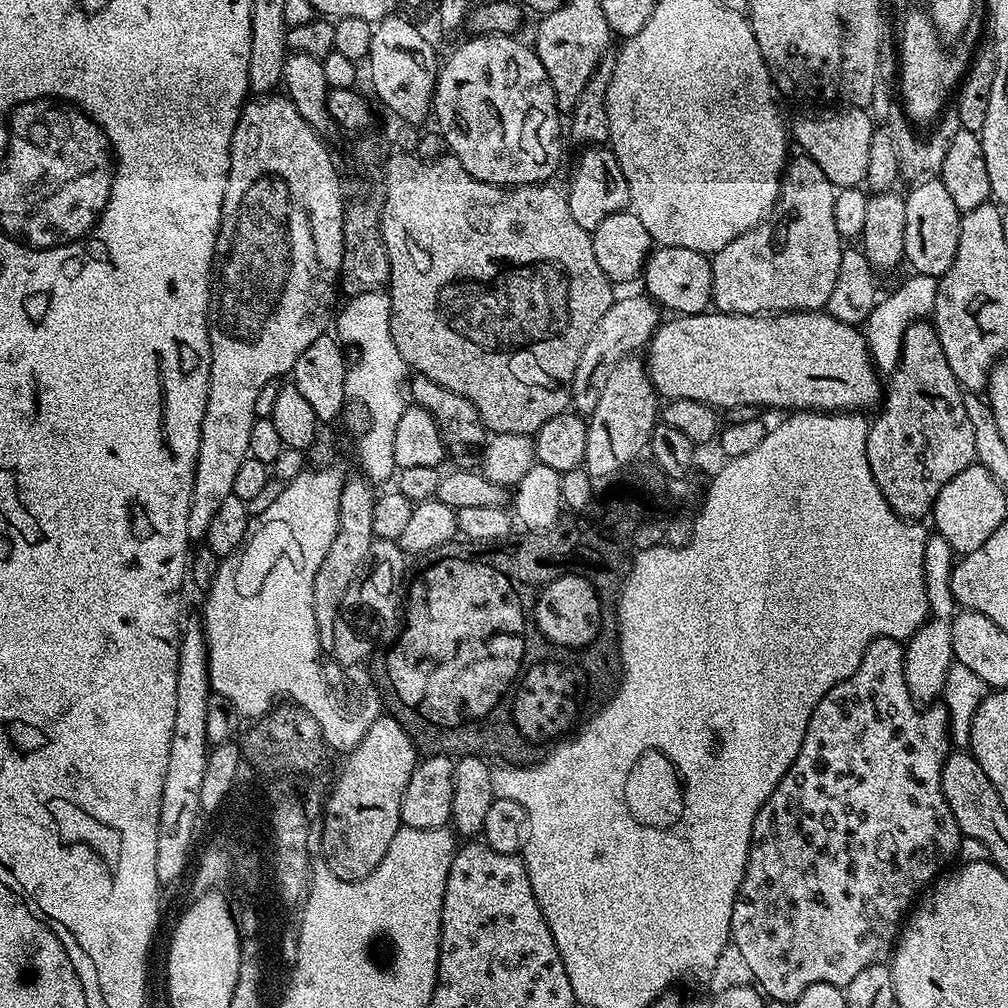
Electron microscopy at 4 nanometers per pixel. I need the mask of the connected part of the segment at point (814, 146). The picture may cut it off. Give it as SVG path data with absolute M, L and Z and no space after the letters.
M862 108L847 110L824 110L821 116L804 116L790 132L801 144L803 151L818 166L822 166L822 174L830 178L837 189L859 187L865 181L866 167L870 158L870 142L876 131L871 115Z

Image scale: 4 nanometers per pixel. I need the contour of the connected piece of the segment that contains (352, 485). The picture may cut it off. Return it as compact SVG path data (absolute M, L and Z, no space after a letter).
M355 475L343 481L340 490L340 524L336 528L334 542L330 542L330 550L326 550L326 558L322 558L322 566L318 566L318 574L314 574L314 622L321 649L324 650L334 646L334 618L338 618L342 598L350 582L354 582L374 539L374 502L377 493L372 492L373 485L363 475Z

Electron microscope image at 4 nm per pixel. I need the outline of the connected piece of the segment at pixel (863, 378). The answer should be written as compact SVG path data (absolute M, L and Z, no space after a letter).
M709 311L698 316L673 315L665 319L657 328L655 334L646 345L646 363L648 376L657 393L665 401L678 398L694 398L703 404L710 404L717 410L727 410L732 407L750 404L757 410L763 408L788 408L784 410L803 410L806 412L860 412L873 404L879 405L882 400L882 380L873 363L872 353L868 350L868 341L864 339L863 331L857 325L835 320L827 311L819 312L777 312L762 316L732 316L729 312Z

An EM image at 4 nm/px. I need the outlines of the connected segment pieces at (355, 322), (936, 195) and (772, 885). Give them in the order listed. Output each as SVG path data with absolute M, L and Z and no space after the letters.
M387 291L349 296L343 302L344 309L341 312L339 309L334 320L334 332L349 349L356 348L356 361L351 361L346 374L346 397L349 401L357 400L368 411L369 420L368 429L360 440L359 471L372 482L391 481L397 471L394 434L398 430L398 418L402 418L406 407L406 377L410 369L392 341Z
M940 179L915 185L906 196L906 238L904 260L913 273L921 272L937 278L944 276L958 254L961 212L954 206L954 198L946 191Z
M878 636L870 642L866 654L862 654L858 670L854 670L850 678L838 682L838 686L831 688L822 702L814 706L814 714L810 714L806 738L802 738L798 758L794 758L782 782L778 782L774 794L766 798L762 810L758 810L754 818L746 870L732 911L730 940L734 948L736 944L736 952L744 959L749 974L753 976L751 979L769 1001L780 1000L785 1006L791 1005L800 997L802 990L806 990L806 986L814 986L818 982L844 989L860 971L866 970L866 966L885 963L896 947L898 933L914 901L937 879L941 870L949 867L947 864L955 858L962 843L960 827L958 822L954 822L954 814L950 814L950 806L943 793L942 772L950 751L948 710L940 702L921 707L913 699L904 677L904 650L905 645L901 641L890 638Z

